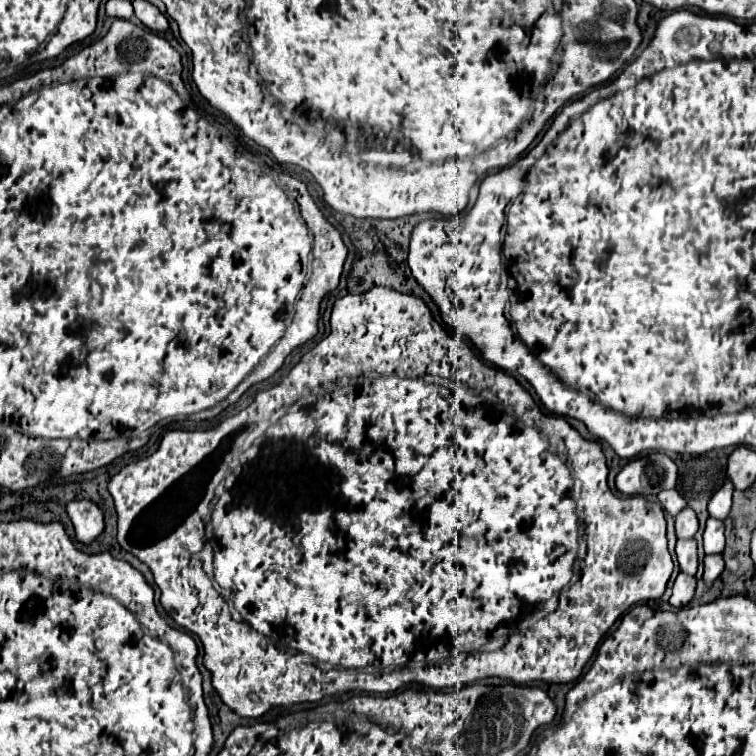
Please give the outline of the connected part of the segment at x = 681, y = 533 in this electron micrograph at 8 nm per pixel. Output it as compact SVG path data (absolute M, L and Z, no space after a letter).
M684 508L676 516L676 536L690 540L690 538L694 538L696 532L698 532L698 518L696 518L692 508Z

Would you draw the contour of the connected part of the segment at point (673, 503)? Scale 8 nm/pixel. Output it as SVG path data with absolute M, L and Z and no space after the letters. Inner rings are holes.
M664 490L664 492L660 492L660 494L658 494L658 500L660 500L662 508L664 508L668 514L672 514L672 516L676 516L676 514L686 506L686 500L684 500L676 490Z

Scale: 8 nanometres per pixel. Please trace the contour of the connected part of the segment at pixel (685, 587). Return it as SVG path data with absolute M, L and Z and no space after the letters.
M680 572L674 586L672 586L672 596L668 600L670 606L672 608L684 608L692 600L694 590L696 590L696 578Z

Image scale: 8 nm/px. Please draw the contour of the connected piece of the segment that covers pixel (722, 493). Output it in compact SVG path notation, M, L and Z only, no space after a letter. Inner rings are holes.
M726 482L726 484L712 496L712 500L708 502L708 512L710 512L712 518L716 518L716 520L726 520L726 518L728 518L730 508L732 508L732 492L734 492L732 484Z

